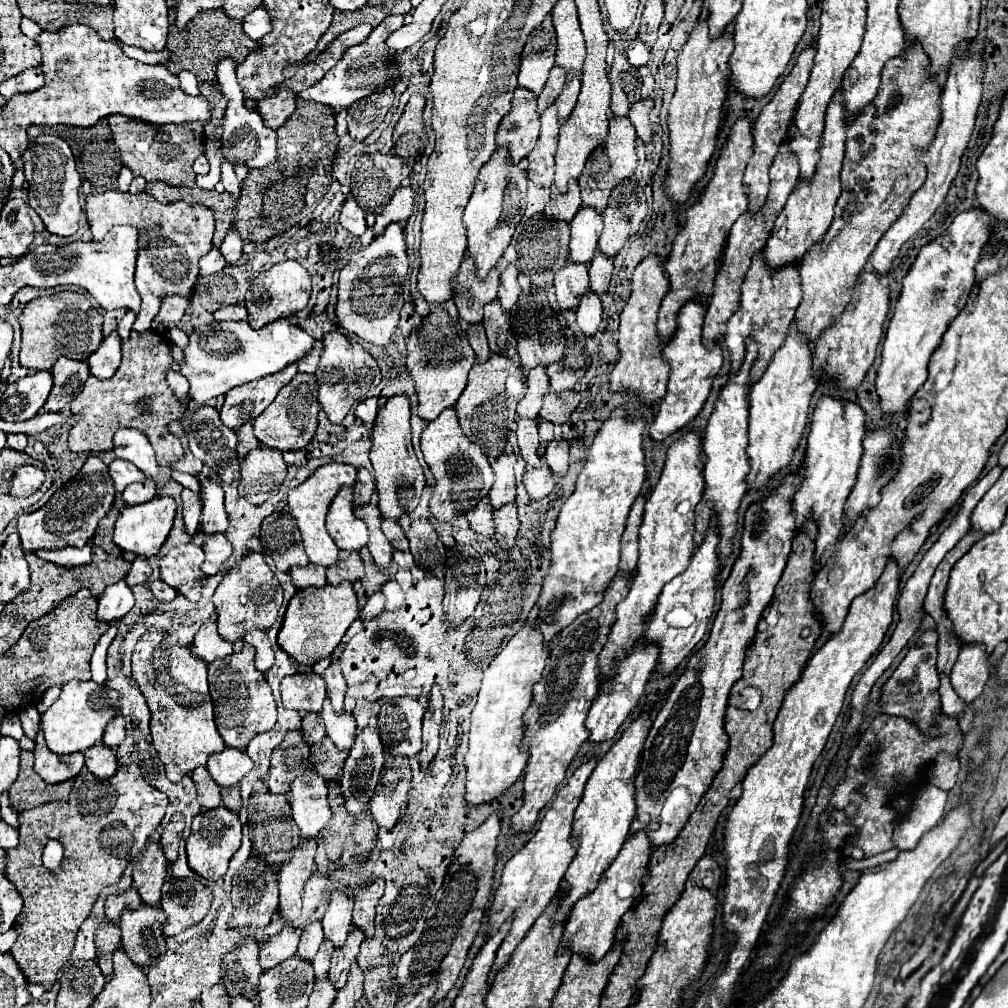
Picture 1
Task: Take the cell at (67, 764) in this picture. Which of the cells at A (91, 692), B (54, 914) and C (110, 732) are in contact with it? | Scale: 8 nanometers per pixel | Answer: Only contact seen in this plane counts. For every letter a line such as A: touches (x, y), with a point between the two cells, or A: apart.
A: touches (56, 752)
B: touches (79, 773)
C: apart

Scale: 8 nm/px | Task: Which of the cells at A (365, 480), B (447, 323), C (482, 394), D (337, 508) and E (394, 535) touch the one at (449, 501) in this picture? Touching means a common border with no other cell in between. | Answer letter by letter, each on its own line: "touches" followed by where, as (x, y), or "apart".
A: apart
B: touches (439, 413)
C: touches (467, 436)
D: apart
E: apart

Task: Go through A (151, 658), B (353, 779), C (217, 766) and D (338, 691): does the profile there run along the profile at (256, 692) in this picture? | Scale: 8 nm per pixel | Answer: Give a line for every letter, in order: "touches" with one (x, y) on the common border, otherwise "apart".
A: touches (214, 720)
B: apart
C: touches (235, 747)
D: apart

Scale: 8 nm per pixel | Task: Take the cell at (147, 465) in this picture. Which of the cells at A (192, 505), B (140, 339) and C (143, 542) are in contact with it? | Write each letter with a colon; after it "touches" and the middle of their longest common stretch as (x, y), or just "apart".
A: apart
B: touches (143, 434)
C: apart

